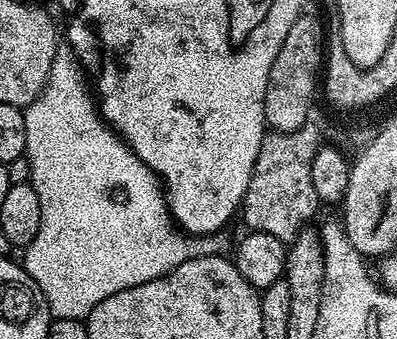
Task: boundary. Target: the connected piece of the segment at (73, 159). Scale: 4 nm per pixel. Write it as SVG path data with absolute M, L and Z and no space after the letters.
M67 45L57 46L54 65L50 65L50 73L48 79L44 82L44 88L33 103L23 108L23 113L24 124L26 125L24 155L26 160L28 159L29 167L27 178L32 184L34 193L38 193L38 201L42 201L42 225L38 225L38 237L34 237L34 241L30 241L30 245L23 252L22 266L30 273L30 277L38 285L38 289L42 289L42 293L48 299L48 307L52 310L53 319L87 320L89 313L94 309L94 305L106 301L106 297L114 297L114 293L122 293L122 289L134 289L134 285L146 285L158 277L169 275L174 268L185 263L187 259L196 259L199 255L219 255L225 250L223 248L225 236L220 233L205 235L203 238L180 237L184 239L176 239L177 232L174 230L174 220L168 211L168 196L160 178L104 122L104 117L98 110L97 100L90 90L86 72L76 59L71 47Z

